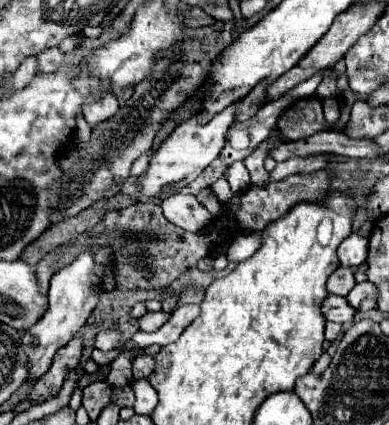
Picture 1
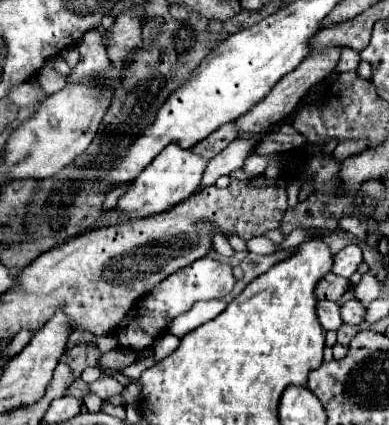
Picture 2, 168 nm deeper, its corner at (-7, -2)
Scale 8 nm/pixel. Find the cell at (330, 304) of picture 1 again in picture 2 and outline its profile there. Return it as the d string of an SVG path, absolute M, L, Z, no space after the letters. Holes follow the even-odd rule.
M318 301L316 315L318 315L318 323L322 325L324 331L336 331L342 325L340 307L334 301Z

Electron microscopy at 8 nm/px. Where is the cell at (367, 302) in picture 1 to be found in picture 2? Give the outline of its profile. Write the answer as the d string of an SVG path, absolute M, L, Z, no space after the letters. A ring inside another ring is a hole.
M350 299L340 307L340 315L346 325L358 325L364 321L364 307L360 307L360 303Z

